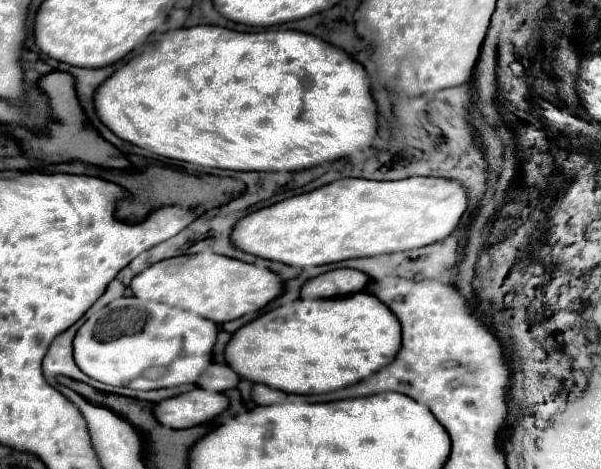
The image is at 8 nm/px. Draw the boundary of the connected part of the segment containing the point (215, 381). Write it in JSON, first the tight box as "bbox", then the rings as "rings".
{"bbox":[198,364,240,392],"rings":[[[210,364],[210,368],[206,368],[206,372],[202,374],[202,380],[198,380],[198,386],[210,392],[224,392],[224,390],[236,388],[238,382],[240,378],[230,366]]]}

